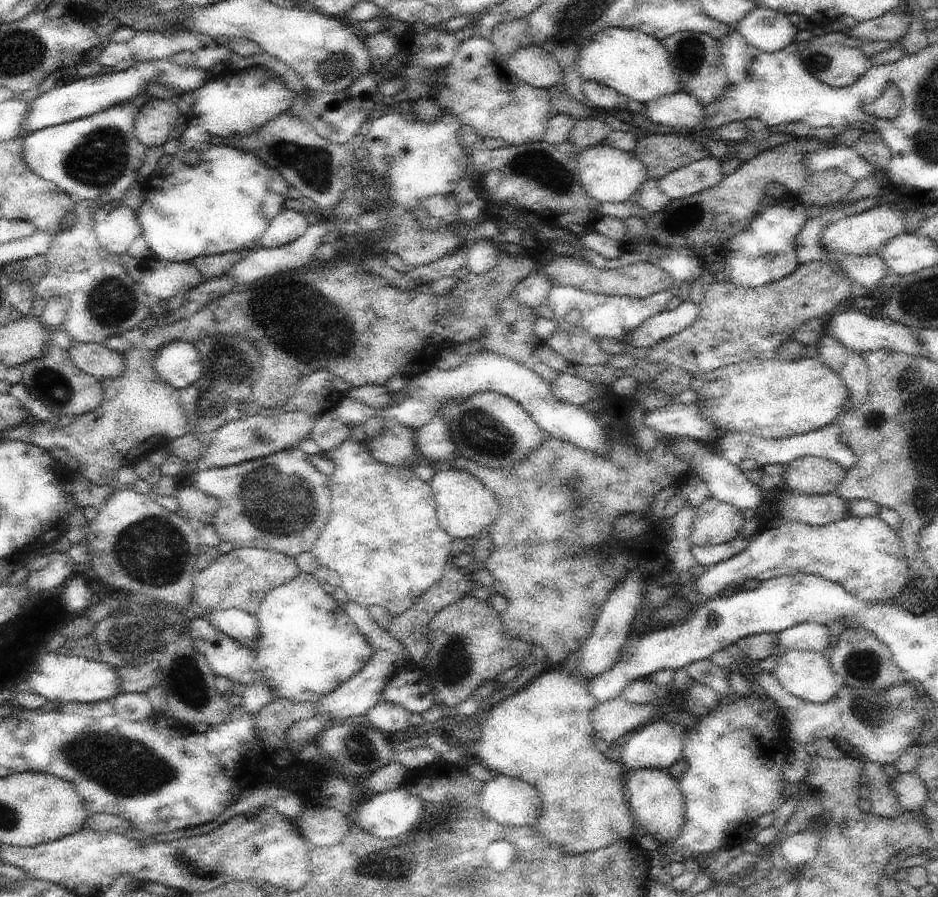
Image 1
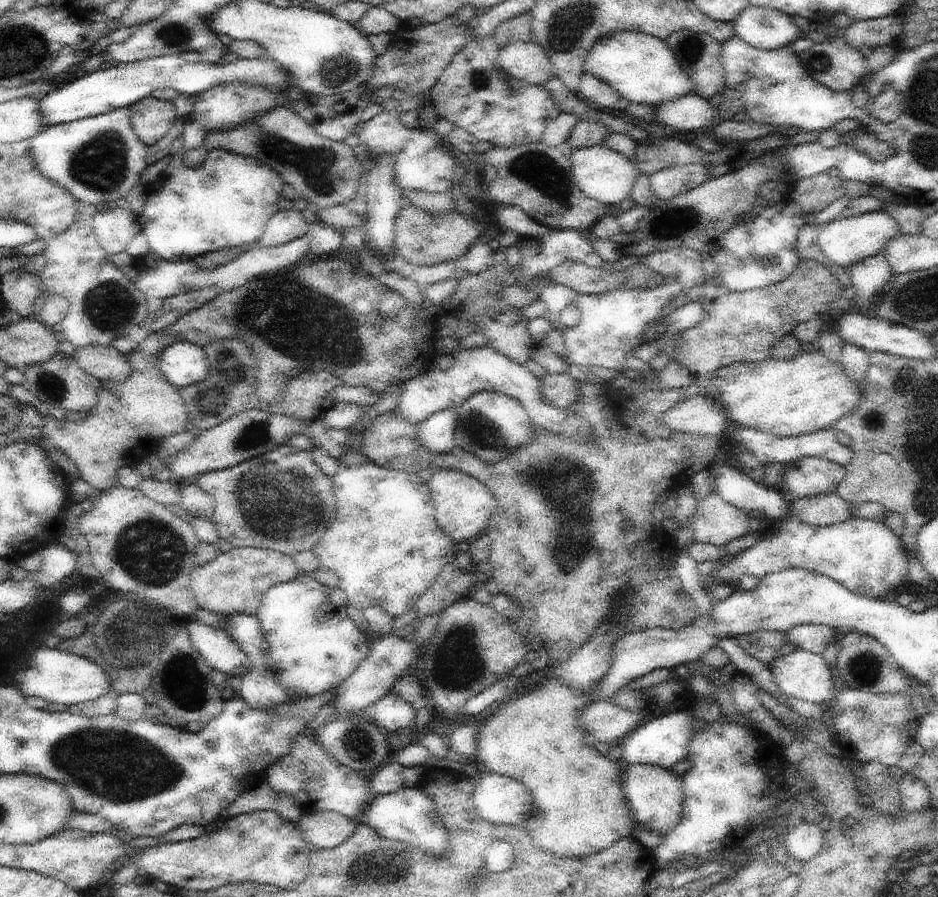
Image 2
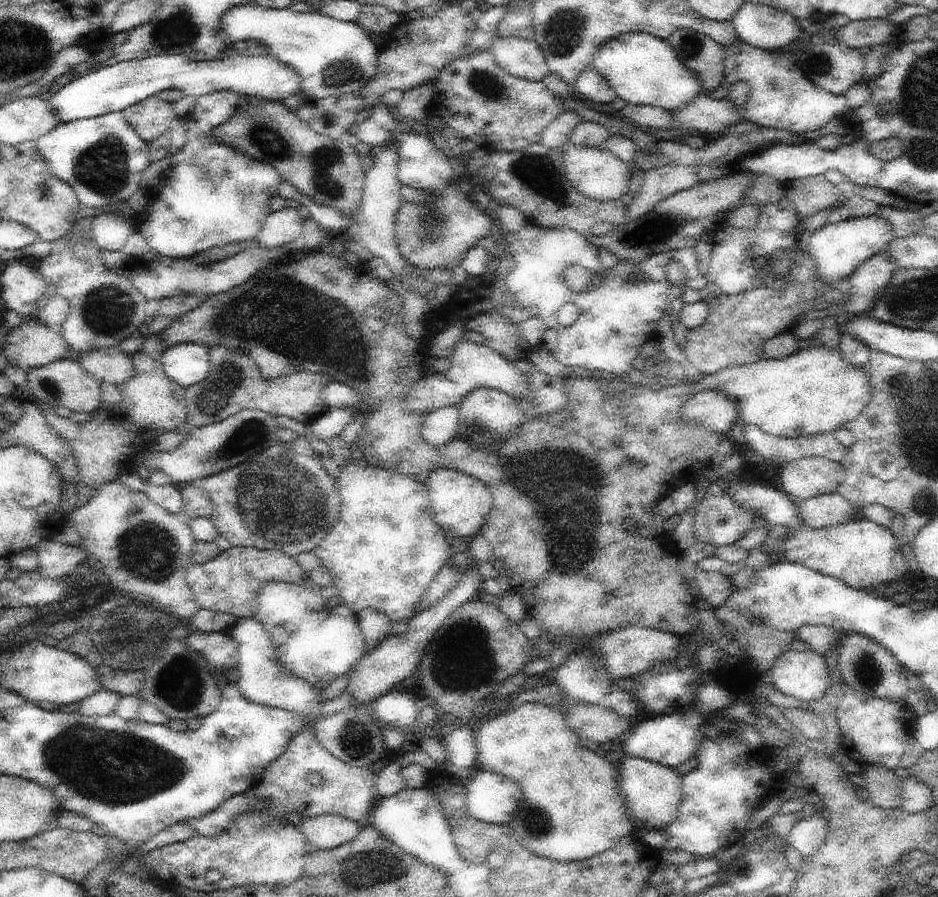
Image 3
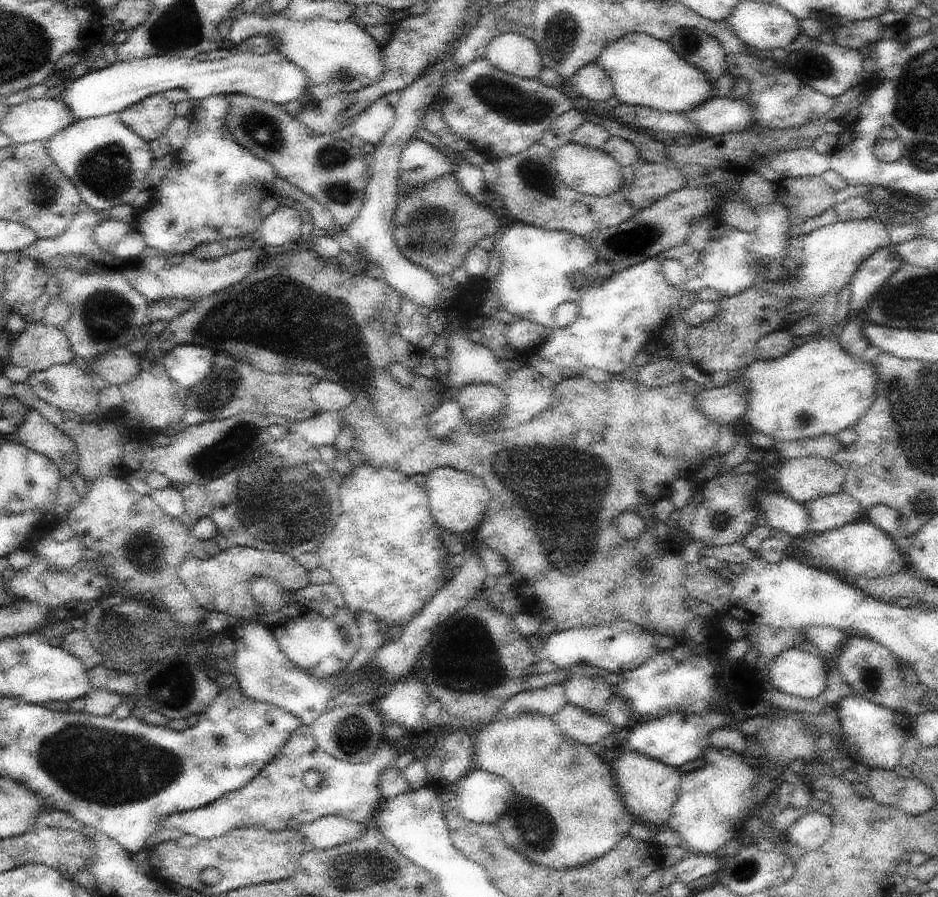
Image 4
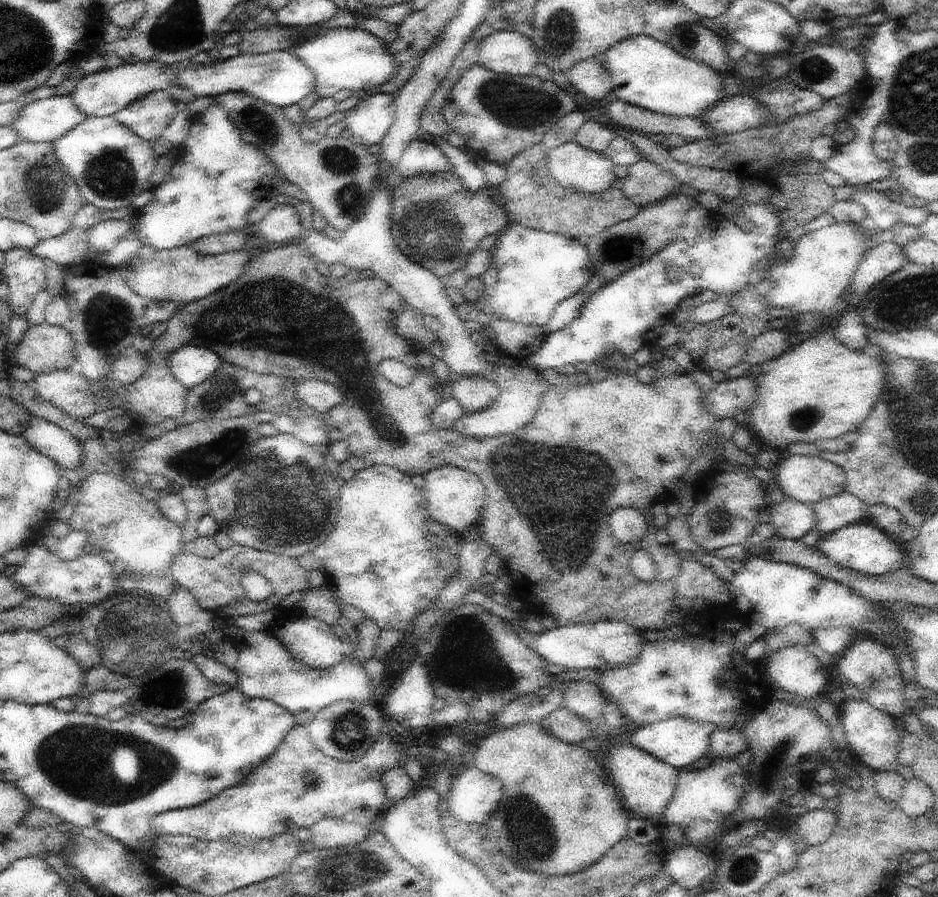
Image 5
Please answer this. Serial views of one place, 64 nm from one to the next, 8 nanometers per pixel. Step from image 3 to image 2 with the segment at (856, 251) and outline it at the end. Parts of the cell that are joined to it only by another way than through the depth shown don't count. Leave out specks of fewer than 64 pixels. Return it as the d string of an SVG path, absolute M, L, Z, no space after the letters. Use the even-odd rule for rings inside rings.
M878 210L868 214L852 217L841 217L822 227L816 243L824 252L831 265L850 268L854 262L860 262L864 258L876 256L885 250L890 241L900 235L900 226L889 212Z

